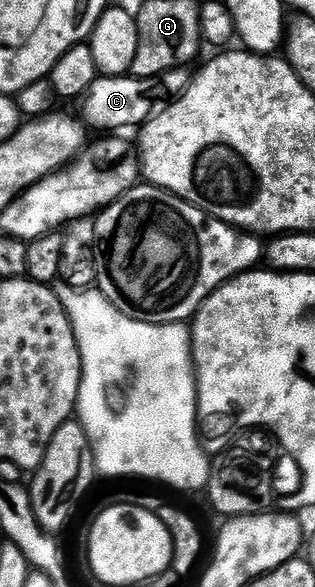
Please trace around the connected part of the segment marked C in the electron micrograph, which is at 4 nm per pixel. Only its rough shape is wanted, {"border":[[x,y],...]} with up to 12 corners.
{"border":[[187,67],[145,80],[100,76],[83,101],[96,128],[132,128],[190,83]]}

